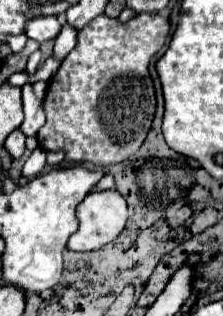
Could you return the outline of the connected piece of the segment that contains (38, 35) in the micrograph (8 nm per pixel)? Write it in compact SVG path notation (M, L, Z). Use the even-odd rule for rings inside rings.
M33 17L25 25L25 35L33 41L49 41L55 39L55 35L61 31L61 25L57 17Z

